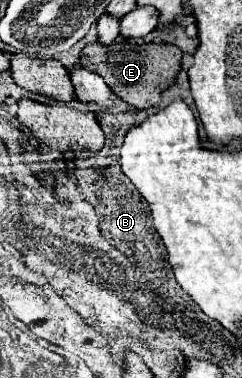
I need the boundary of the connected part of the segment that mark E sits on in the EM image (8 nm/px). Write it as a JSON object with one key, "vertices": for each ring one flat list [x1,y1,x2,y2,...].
{"vertices":[[119,39,109,49,99,43,85,45,81,53,81,65,105,79,111,91,121,97,127,105,135,109,151,109,159,103,161,93,175,83,177,73,181,71,181,49,165,43,149,43,149,45,133,45,131,41]]}

